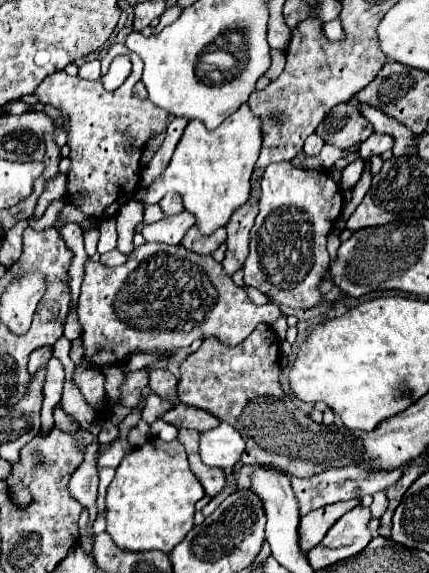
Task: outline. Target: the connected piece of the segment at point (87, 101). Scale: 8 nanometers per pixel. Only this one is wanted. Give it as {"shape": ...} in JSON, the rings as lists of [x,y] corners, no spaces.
{"shape":[[[122,43],[110,45],[100,59],[100,73],[106,75],[108,65],[116,55],[128,55],[132,61],[132,73],[118,91],[106,91],[100,79],[86,81],[70,77],[64,71],[46,77],[46,81],[34,91],[40,97],[40,103],[50,103],[62,113],[64,127],[68,129],[68,159],[72,165],[68,169],[66,199],[86,217],[96,221],[112,219],[118,209],[136,195],[140,189],[140,157],[144,145],[150,137],[164,133],[168,127],[168,113],[164,109],[134,95],[134,85],[142,75],[142,59],[134,51]]]}

